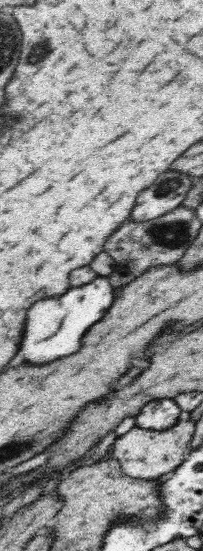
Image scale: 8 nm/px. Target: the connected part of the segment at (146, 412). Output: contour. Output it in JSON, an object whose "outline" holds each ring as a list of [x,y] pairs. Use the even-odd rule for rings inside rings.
{"outline":[[[174,398],[153,399],[140,408],[136,426],[155,430],[166,429],[177,422],[182,411]]]}

